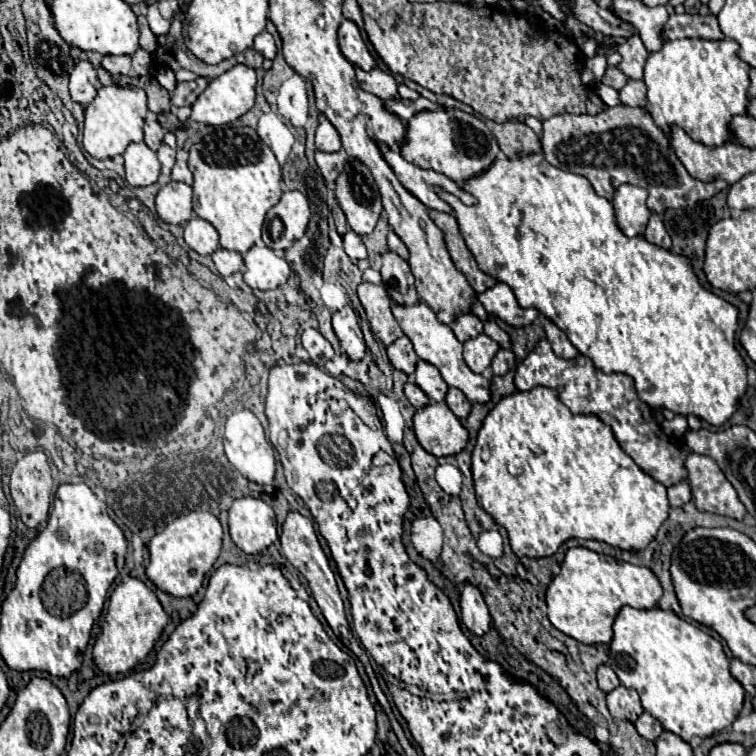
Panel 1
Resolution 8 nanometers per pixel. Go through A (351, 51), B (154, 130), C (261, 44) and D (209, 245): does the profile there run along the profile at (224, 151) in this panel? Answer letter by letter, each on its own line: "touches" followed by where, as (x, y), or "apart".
A: apart
B: apart
C: apart
D: touches (213, 226)

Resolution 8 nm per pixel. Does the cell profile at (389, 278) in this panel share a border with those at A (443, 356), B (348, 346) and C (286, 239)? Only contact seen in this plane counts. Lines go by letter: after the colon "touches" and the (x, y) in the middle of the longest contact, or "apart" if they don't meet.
A: touches (406, 305)
B: apart
C: apart

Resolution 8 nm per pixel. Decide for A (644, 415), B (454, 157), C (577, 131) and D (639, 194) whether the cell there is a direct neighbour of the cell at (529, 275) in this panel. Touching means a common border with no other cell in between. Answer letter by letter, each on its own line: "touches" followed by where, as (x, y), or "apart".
A: touches (623, 374)
B: touches (483, 171)
C: touches (568, 171)
D: touches (619, 227)

